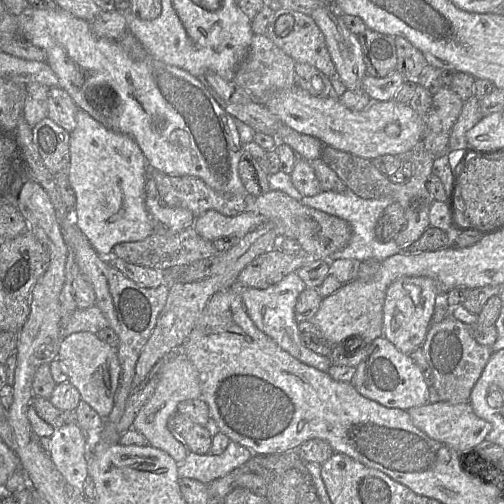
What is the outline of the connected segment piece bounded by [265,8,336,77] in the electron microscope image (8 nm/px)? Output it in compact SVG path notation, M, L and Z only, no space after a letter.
M280 8L272 15L265 35L295 62L307 63L327 77L336 75L336 68L327 49L324 35L310 15Z

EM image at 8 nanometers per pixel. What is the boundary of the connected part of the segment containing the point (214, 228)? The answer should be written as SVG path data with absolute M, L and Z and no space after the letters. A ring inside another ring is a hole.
M208 210L195 218L194 228L204 239L214 241L231 235L242 237L265 223L266 219L253 211L225 216L215 210Z

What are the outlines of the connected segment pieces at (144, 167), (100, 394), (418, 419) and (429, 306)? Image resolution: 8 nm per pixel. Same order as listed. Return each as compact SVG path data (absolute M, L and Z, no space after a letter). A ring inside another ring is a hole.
M79 109L76 127L70 132L70 162L68 179L76 195L75 207L71 210L77 227L88 238L93 249L102 257L110 257L115 245L147 238L154 232L145 198L145 184L149 177L147 161L136 141L129 135L113 131Z
M76 332L61 341L57 359L65 369L68 382L78 390L81 399L102 419L106 419L114 407L121 374L117 348L100 340L95 333Z
M439 401L411 408L407 412L415 427L458 453L469 453L486 439L492 428L490 423L475 415L469 402L453 404Z
M402 277L395 280L388 287L384 300L383 337L400 352L410 355L412 351L422 346L439 299L440 293L431 278Z

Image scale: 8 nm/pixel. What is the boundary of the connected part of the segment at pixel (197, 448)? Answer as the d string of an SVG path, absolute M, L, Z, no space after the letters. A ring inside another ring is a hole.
M179 412L169 418L168 427L189 452L201 455L210 453L212 437L217 432L214 427L199 425Z

